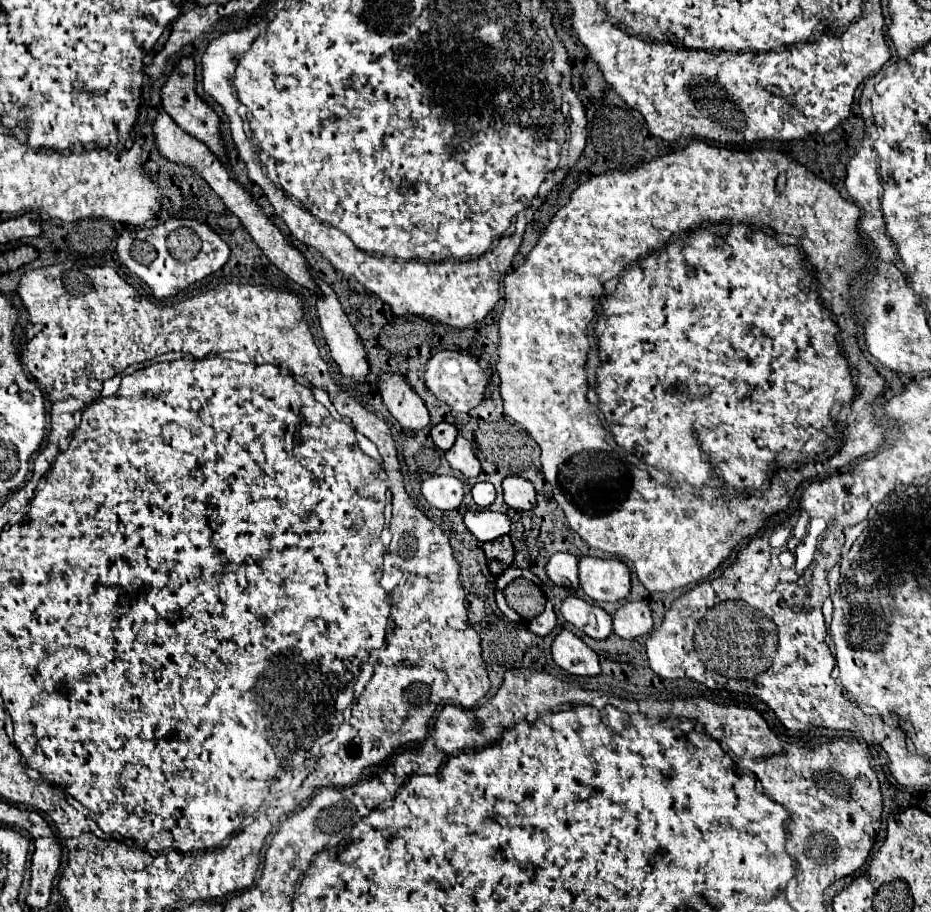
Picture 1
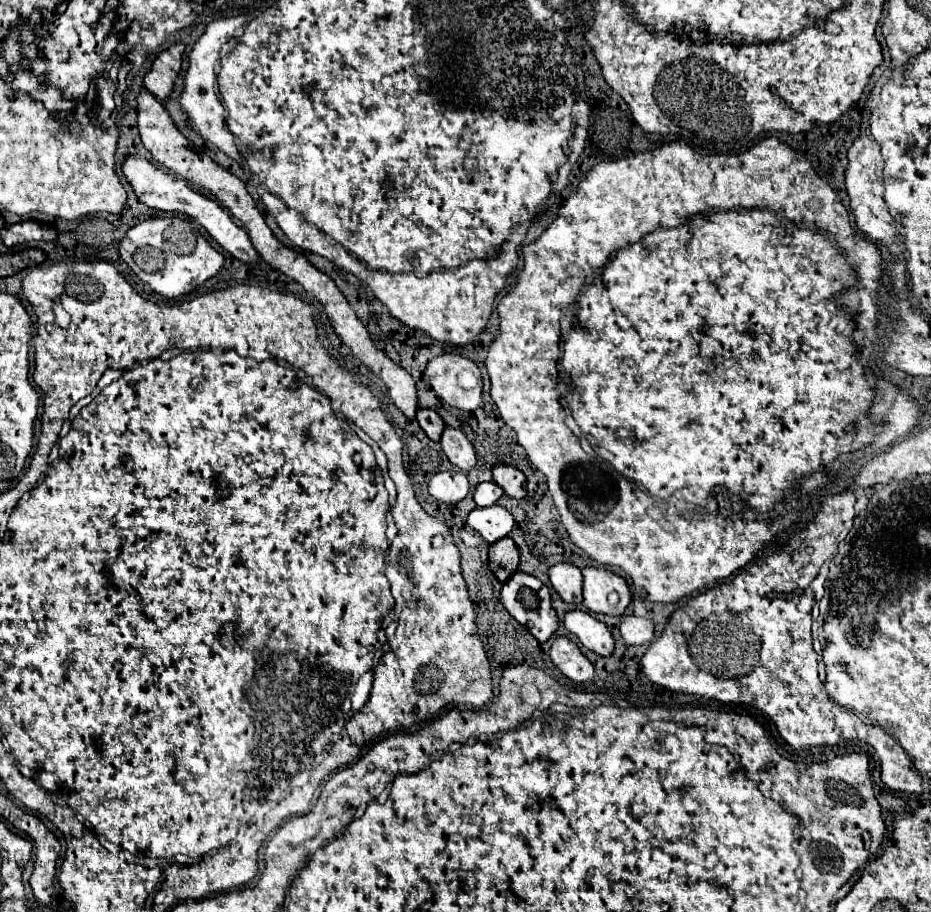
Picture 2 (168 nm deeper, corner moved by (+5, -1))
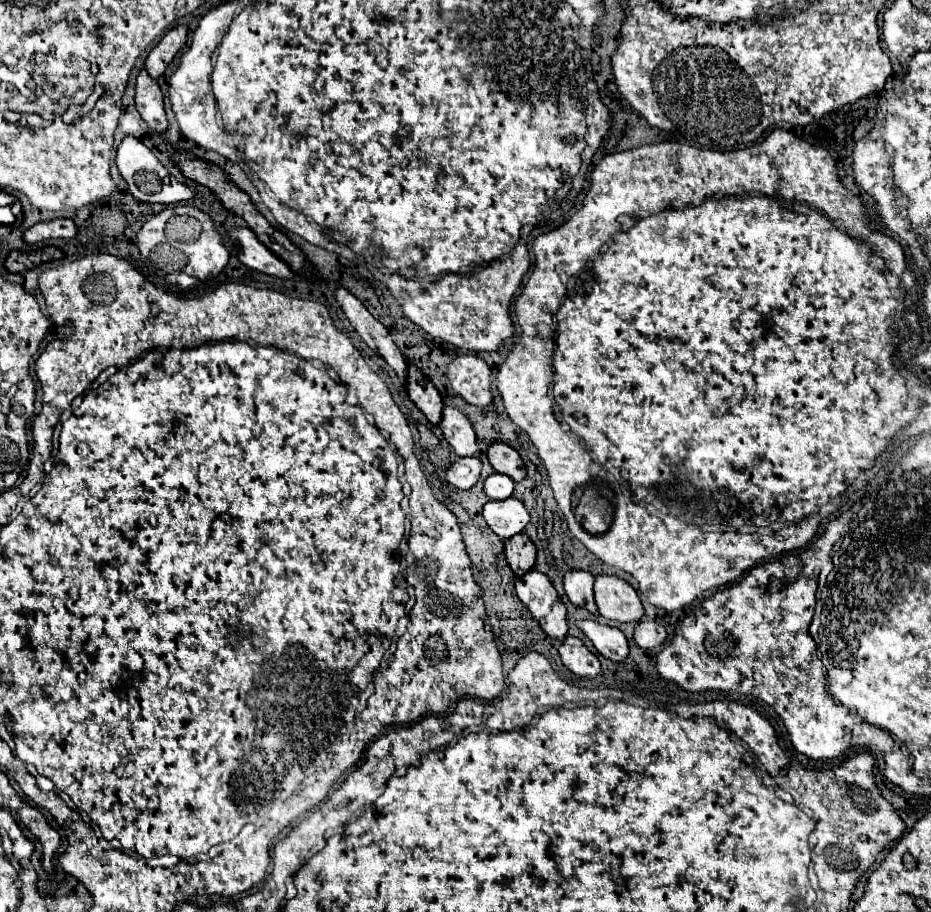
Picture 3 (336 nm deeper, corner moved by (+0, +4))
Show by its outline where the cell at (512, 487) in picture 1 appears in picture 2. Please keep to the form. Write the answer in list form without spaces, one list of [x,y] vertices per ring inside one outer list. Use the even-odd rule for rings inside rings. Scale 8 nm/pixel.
[[[509,465],[493,467],[493,481],[503,489],[503,493],[511,499],[523,499],[527,495],[525,475]]]

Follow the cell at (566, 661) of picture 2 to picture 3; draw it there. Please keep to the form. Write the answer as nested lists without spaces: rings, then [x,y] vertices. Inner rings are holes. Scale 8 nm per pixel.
[[[566,636],[558,648],[564,666],[576,676],[596,676],[600,672],[598,658],[584,646],[580,638]]]

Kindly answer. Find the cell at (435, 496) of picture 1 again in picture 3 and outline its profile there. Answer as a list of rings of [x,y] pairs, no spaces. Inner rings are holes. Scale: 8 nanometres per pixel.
[[[466,456],[466,458],[458,458],[448,470],[446,470],[446,480],[460,488],[460,490],[470,490],[478,478],[480,478],[480,470],[482,470],[482,462],[478,456]]]

